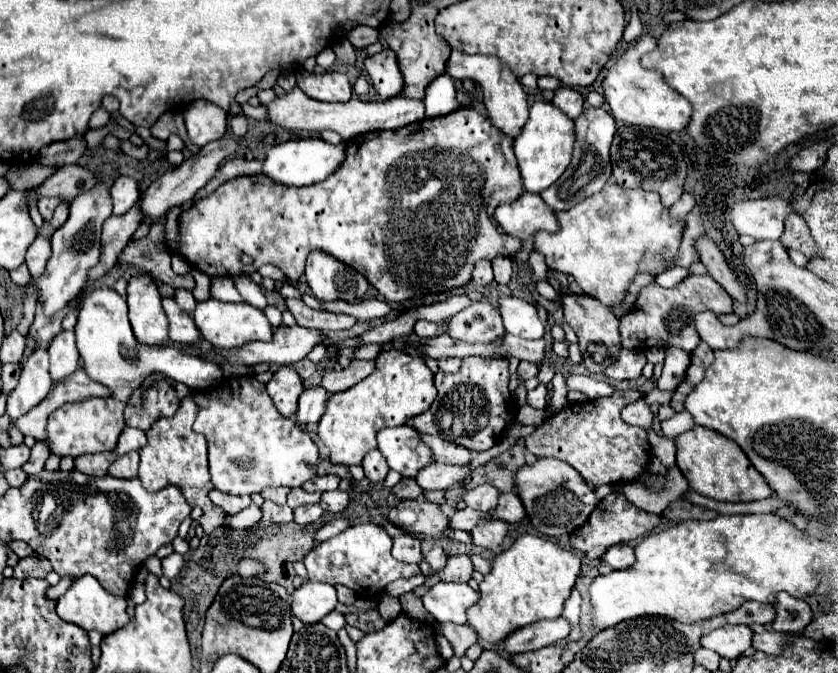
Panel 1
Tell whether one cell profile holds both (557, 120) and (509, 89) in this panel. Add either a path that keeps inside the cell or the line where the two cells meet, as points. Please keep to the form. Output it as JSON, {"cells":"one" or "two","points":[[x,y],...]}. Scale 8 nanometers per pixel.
{"cells":"two","points":[[514,138],[517,138],[522,133],[523,127],[527,124],[528,118],[530,117],[530,106]]}

